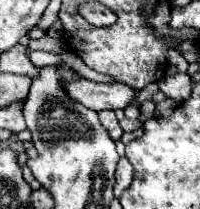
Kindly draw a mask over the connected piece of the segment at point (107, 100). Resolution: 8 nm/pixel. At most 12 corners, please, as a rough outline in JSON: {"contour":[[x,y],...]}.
{"contour":[[65,82],[75,102],[99,112],[125,108],[135,90],[123,82]]}

